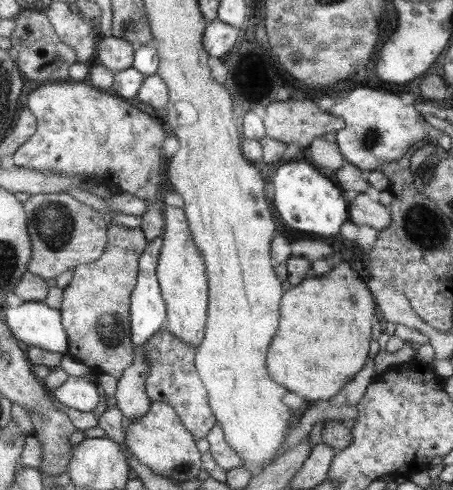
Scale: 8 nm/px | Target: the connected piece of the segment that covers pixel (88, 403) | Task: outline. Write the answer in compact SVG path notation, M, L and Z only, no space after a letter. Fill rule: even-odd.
M70 376L69 382L52 391L53 397L68 407L83 412L93 412L101 403L101 393L97 383L92 383L83 377Z

